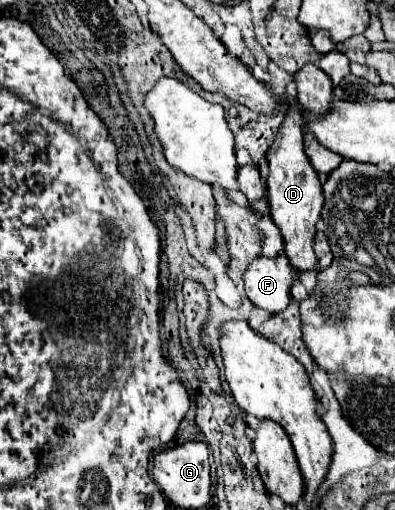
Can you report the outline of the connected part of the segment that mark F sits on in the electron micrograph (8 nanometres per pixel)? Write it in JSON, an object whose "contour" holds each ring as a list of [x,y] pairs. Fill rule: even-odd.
{"contour":[[[285,255],[273,259],[257,257],[243,275],[245,293],[255,307],[265,309],[271,315],[279,313],[289,305],[295,275],[297,273],[291,269]]]}

